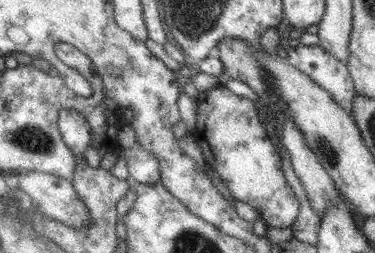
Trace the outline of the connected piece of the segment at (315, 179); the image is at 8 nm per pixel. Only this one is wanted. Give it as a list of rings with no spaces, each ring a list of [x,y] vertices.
[[[285,118],[283,122],[280,143],[289,153],[291,166],[297,177],[301,179],[301,185],[307,193],[307,199],[309,199],[311,207],[320,217],[323,217],[327,207],[339,195],[333,179],[323,170],[323,167],[313,155],[313,151],[307,147],[305,137],[288,118]]]

